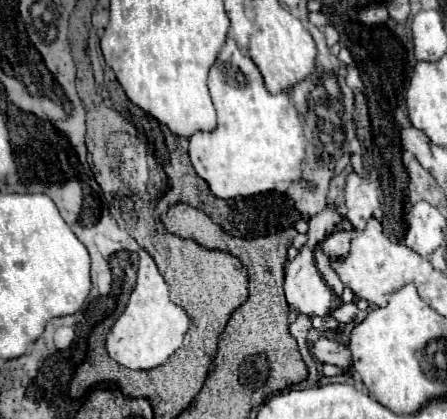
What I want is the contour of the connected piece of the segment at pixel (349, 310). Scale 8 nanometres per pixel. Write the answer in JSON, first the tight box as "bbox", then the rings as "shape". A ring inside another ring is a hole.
{"bbox":[332,303,358,324],"shape":[[[343,303],[335,311],[332,312],[332,316],[340,323],[347,324],[354,320],[358,313],[358,307],[355,303]]]}

